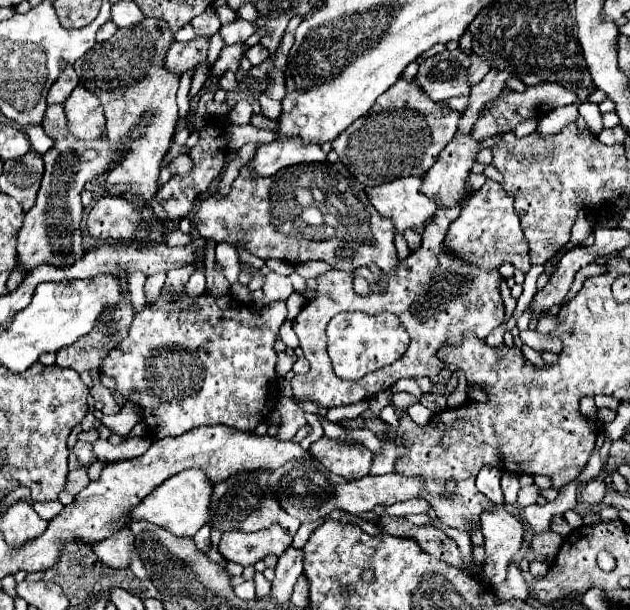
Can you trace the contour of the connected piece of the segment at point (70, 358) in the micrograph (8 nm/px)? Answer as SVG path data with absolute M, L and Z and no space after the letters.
M123 281L123 303L119 309L103 313L99 317L95 329L81 337L77 343L61 349L57 353L57 365L59 367L69 367L75 371L91 371L99 369L101 359L119 345L129 333L129 325L133 321L133 309L129 301L129 291L127 291L127 281Z

